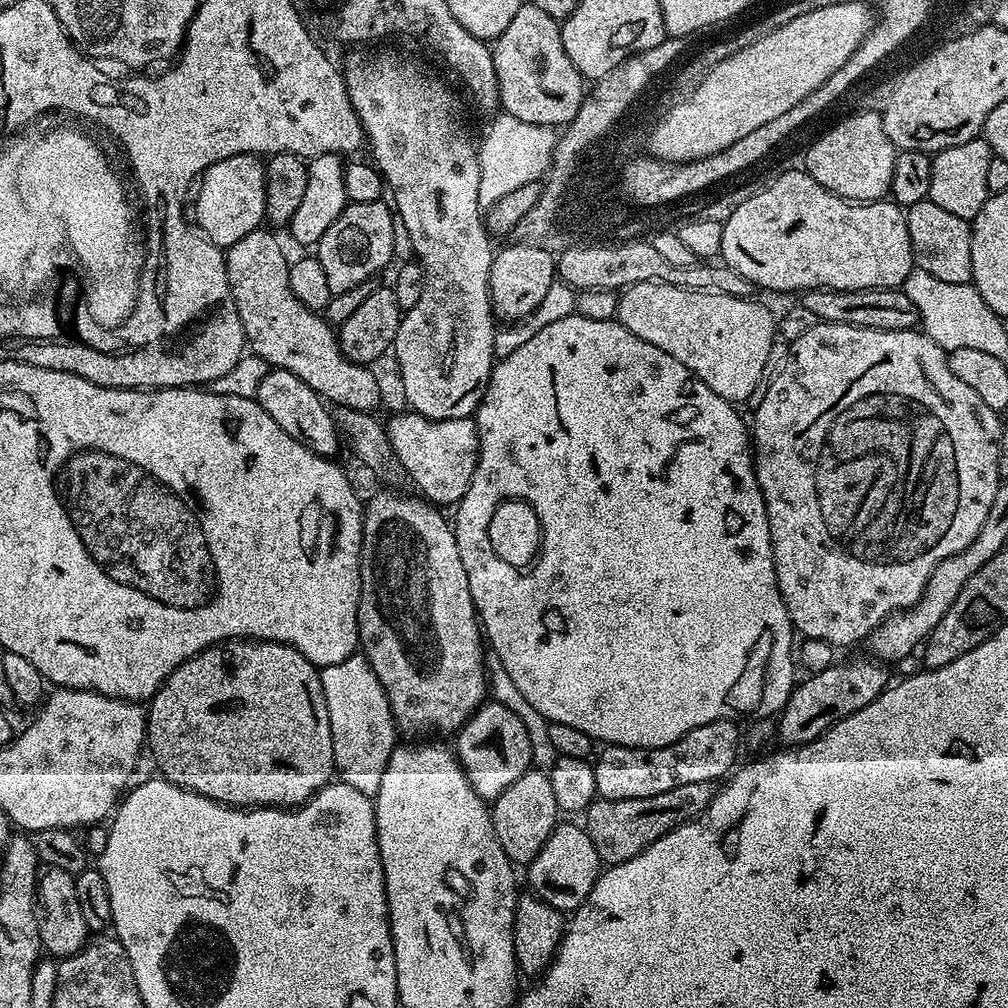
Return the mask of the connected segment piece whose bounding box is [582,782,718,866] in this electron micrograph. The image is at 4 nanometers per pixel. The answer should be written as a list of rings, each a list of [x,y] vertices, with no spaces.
[[[690,782],[687,786],[674,786],[662,794],[650,798],[622,798],[621,800],[593,800],[582,816],[582,827],[588,833],[598,858],[605,865],[621,864],[646,850],[658,838],[670,834],[687,820],[700,816],[710,806],[718,791],[713,782]]]

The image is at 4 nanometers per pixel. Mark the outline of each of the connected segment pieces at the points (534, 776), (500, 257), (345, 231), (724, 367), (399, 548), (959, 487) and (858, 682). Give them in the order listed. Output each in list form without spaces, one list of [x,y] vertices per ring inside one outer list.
[[[535,766],[529,768],[522,778],[518,778],[518,782],[506,786],[500,797],[491,801],[490,811],[494,834],[498,834],[498,842],[502,842],[502,850],[506,850],[509,860],[516,866],[531,864],[538,850],[546,846],[546,838],[550,838],[558,823],[554,790],[550,786],[547,771]]]
[[[539,243],[512,244],[495,253],[490,266],[490,294],[492,295],[493,313],[501,321],[519,322],[527,320],[536,307],[546,298],[546,290],[550,290],[557,279],[556,260]]]
[[[383,199],[361,204],[349,203],[342,214],[334,218],[334,226],[330,226],[330,230],[326,230],[326,234],[322,234],[322,238],[314,245],[314,257],[322,264],[332,293],[353,290],[359,283],[380,274],[391,262],[392,251],[396,248],[398,224],[393,209],[384,203]]]
[[[647,280],[641,284],[632,284],[619,293],[616,316],[620,323],[626,326],[626,330],[630,330],[630,334],[638,334],[638,338],[650,342],[650,346],[658,346],[658,350],[666,350],[666,354],[678,358],[678,362],[682,362],[682,366],[689,368],[699,380],[706,382],[706,386],[710,386],[710,390],[714,390],[714,394],[718,394],[722,399],[729,402],[737,402],[736,400],[744,402],[753,393],[754,386],[758,383],[758,378],[762,377],[766,358],[769,357],[772,343],[778,336],[777,317],[775,315],[772,317],[771,310],[766,305],[759,304],[757,300],[756,298],[744,299],[742,297],[728,296],[726,293],[716,291],[693,291],[690,288],[679,288],[673,284],[661,284],[659,280]]]
[[[376,492],[363,505],[364,533],[360,551],[360,601],[358,602],[359,647],[368,665],[374,670],[378,682],[382,682],[386,698],[390,702],[392,716],[397,729],[404,732],[428,732],[437,728],[440,732],[455,733],[467,722],[476,709],[486,700],[486,652],[480,649],[482,644],[482,625],[476,615],[474,598],[470,598],[470,582],[466,578],[466,566],[462,566],[462,554],[458,554],[458,542],[453,525],[443,516],[443,511],[434,507],[419,495],[403,496],[400,492]]]
[[[817,322],[813,328],[806,330],[806,334],[802,334],[802,338],[791,341],[788,345],[789,357],[786,358],[786,364],[781,367],[779,373],[770,385],[766,398],[763,399],[762,406],[755,411],[757,417],[755,425],[750,431],[750,444],[754,449],[754,467],[756,470],[756,481],[760,487],[760,492],[764,495],[764,505],[766,506],[766,514],[768,515],[768,525],[770,526],[770,538],[772,539],[772,557],[774,558],[774,566],[776,567],[776,581],[780,587],[780,593],[784,599],[784,605],[788,611],[788,617],[792,620],[792,627],[805,640],[821,640],[833,646],[841,646],[840,644],[852,644],[855,640],[860,642],[867,641],[868,635],[882,623],[887,616],[891,616],[894,612],[902,612],[905,608],[913,608],[918,602],[918,598],[922,598],[926,582],[930,578],[930,574],[934,570],[934,566],[938,566],[938,562],[942,562],[946,558],[950,558],[964,552],[966,546],[970,546],[970,542],[974,542],[974,538],[978,538],[978,530],[982,530],[982,522],[986,522],[986,518],[990,514],[990,506],[994,503],[994,494],[998,494],[998,486],[1002,479],[1000,475],[1000,467],[998,466],[998,442],[1000,441],[1000,430],[1002,427],[1001,417],[990,406],[986,406],[986,402],[982,402],[982,398],[978,394],[978,390],[970,390],[970,386],[966,386],[966,382],[954,374],[954,370],[950,370],[950,362],[948,361],[948,353],[942,346],[935,344],[931,338],[924,335],[923,331],[907,328],[906,330],[874,330],[873,328],[863,328],[862,326],[846,326],[845,324],[829,324]]]
[[[875,658],[868,660],[844,660],[830,665],[826,670],[811,673],[808,680],[801,679],[793,687],[790,698],[786,702],[784,711],[778,716],[778,740],[780,736],[781,745],[795,746],[798,744],[809,744],[811,740],[816,740],[824,732],[828,732],[842,718],[862,710],[862,706],[870,706],[874,698],[878,698],[889,687],[888,672],[883,663]]]

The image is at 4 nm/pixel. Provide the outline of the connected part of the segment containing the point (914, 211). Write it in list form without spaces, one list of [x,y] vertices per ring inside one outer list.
[[[927,198],[906,208],[908,229],[910,230],[910,246],[915,267],[926,270],[926,274],[934,274],[941,282],[972,283],[972,263],[970,262],[970,242],[972,226],[969,221],[942,210],[933,200]]]

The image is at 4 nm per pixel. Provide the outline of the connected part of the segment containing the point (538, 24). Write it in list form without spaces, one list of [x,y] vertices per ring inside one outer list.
[[[521,3],[518,14],[510,18],[510,26],[494,41],[492,57],[498,104],[507,115],[556,128],[568,125],[578,114],[586,95],[585,77],[570,62],[566,46],[562,46],[560,24],[538,6]]]

